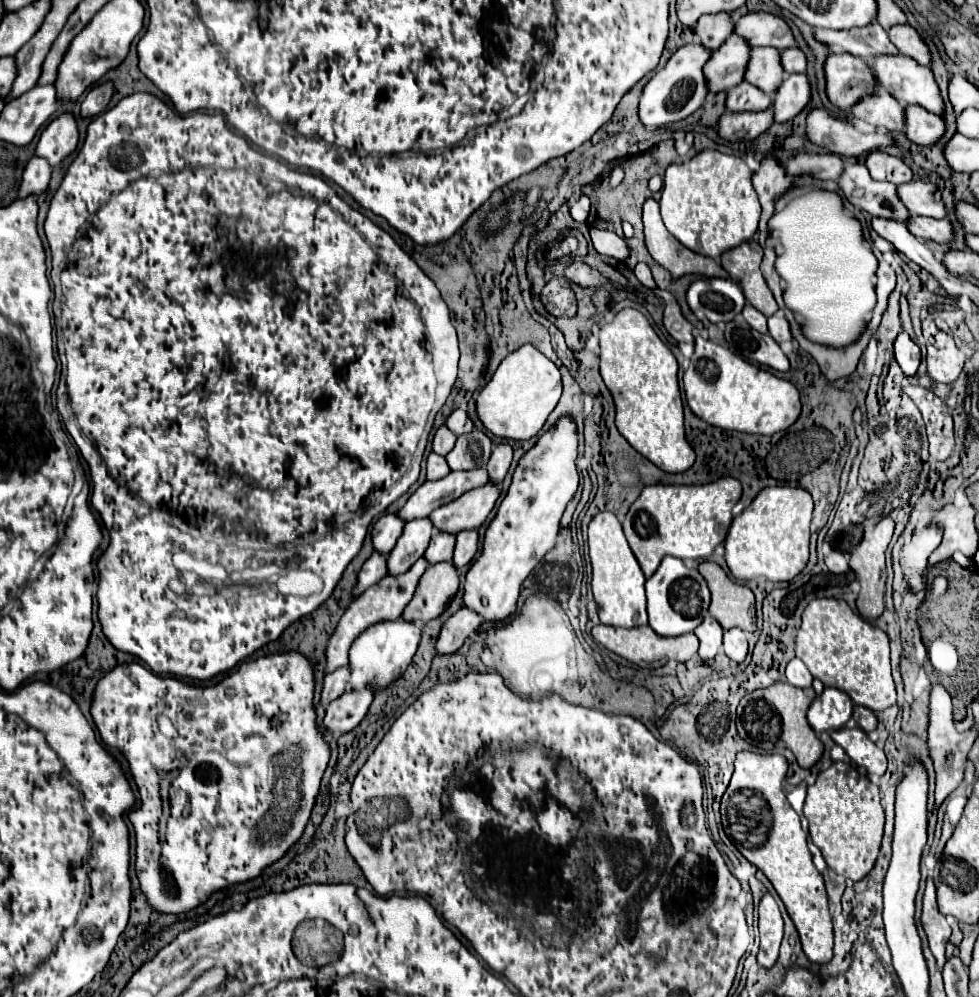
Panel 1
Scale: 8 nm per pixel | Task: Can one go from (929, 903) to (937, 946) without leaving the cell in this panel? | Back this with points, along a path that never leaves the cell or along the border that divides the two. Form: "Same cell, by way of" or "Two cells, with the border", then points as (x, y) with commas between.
Same cell, by way of (934, 926)

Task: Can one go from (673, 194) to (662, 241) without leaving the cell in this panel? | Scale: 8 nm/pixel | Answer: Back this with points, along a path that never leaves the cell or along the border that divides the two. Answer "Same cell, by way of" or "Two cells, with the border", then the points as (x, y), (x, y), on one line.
Two cells, with the border (658, 199), (661, 217), (667, 231), (687, 249), (719, 261)

